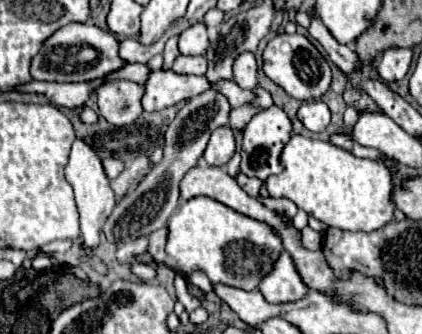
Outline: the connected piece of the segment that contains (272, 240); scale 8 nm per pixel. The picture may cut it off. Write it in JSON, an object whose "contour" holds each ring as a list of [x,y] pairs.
{"contour":[[[196,196],[182,202],[182,208],[168,218],[166,252],[178,262],[182,274],[200,270],[216,284],[254,290],[270,272],[282,244],[268,224],[252,220],[214,198]]]}

